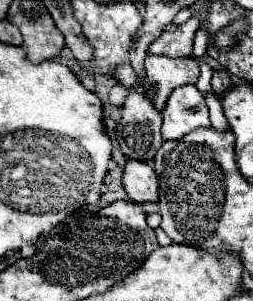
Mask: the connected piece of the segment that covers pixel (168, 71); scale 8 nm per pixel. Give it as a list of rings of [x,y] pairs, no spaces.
[[[147,55],[145,57],[145,85],[144,95],[153,99],[153,107],[161,111],[175,87],[195,83],[199,77],[199,65],[191,57],[171,59],[165,55]]]

